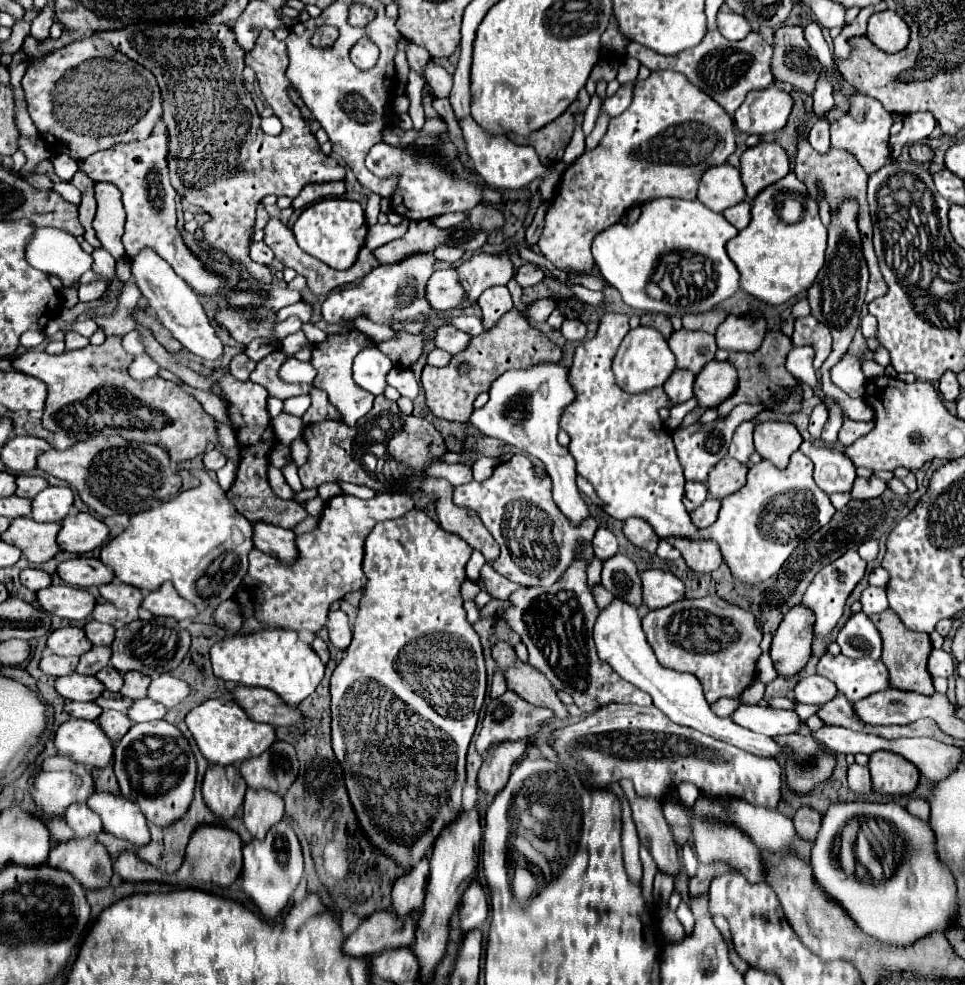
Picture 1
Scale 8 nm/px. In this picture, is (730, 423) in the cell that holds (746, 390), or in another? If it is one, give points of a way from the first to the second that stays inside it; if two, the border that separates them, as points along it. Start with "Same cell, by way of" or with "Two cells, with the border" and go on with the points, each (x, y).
Two cells, with the border (718, 417), (726, 417), (731, 412), (731, 409), (734, 409), (737, 405), (742, 404), (764, 405), (765, 408)

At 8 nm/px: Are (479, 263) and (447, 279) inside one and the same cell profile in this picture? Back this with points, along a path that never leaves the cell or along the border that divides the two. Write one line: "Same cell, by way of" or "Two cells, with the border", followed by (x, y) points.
Two cells, with the border (457, 268), (460, 275), (460, 280), (462, 281), (462, 286), (464, 287), (464, 290), (466, 290), (467, 303)

